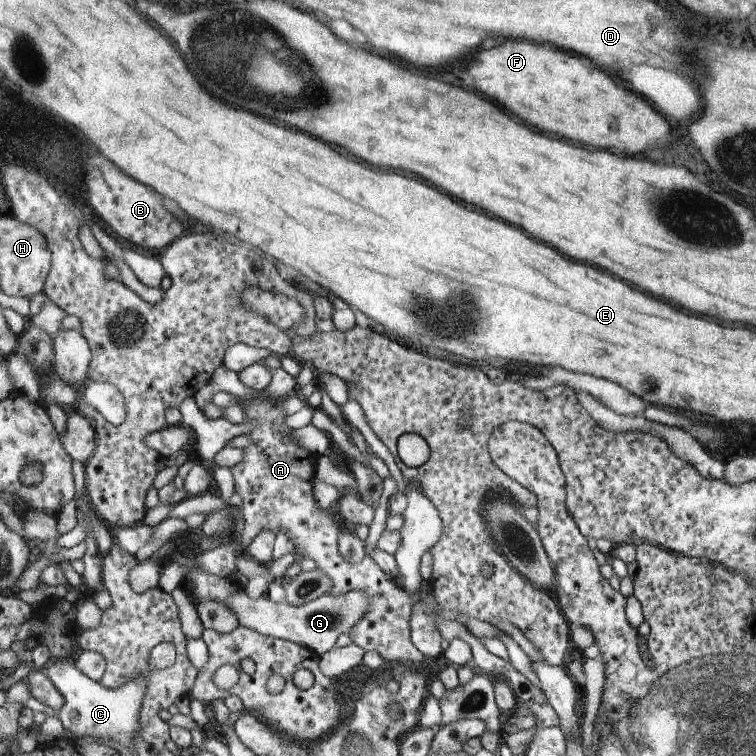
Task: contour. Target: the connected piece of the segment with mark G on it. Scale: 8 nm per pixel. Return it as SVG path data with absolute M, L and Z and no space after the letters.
M243 588L225 600L225 603L237 614L241 625L276 639L300 644L320 656L334 648L341 634L350 636L352 630L370 611L372 596L359 589L340 595L331 595L325 591L317 600L303 606L293 606L285 600L275 602L269 595L253 600Z

